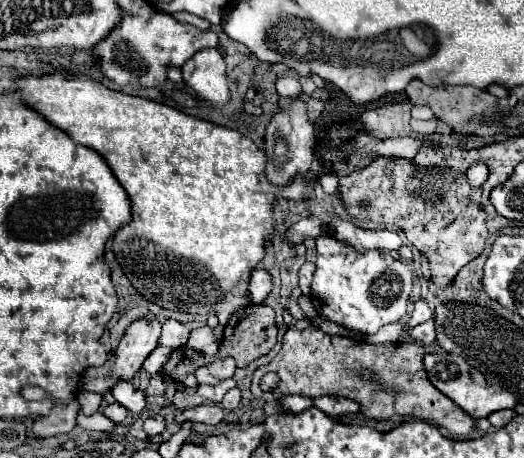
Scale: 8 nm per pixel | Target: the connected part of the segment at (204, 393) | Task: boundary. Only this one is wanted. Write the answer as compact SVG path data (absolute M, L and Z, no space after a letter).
M223 380L221 384L217 384L217 386L209 386L209 384L199 384L199 388L197 388L197 394L201 396L201 398L205 398L205 400L209 400L209 402L215 402L215 404L219 404L221 400L223 400L223 396L231 390L231 388L235 388L235 380Z

